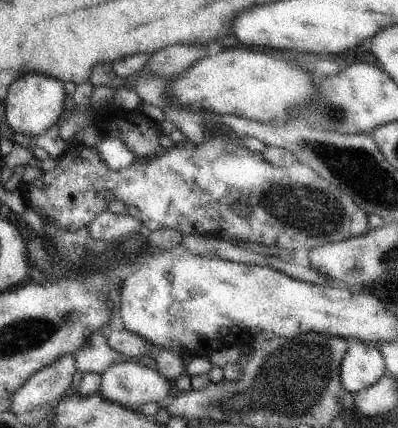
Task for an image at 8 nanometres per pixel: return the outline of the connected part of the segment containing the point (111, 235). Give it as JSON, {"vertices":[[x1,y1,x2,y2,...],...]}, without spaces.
{"vertices":[[108,210,102,211,86,229,90,233,92,241,105,240,109,244,118,241,123,236,145,232,142,219,139,216,117,215]]}

